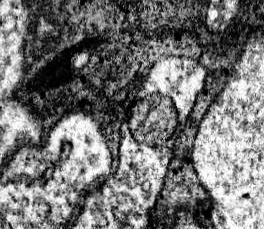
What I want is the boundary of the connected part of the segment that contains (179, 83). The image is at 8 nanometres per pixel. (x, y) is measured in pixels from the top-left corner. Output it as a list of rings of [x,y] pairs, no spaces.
[[[164,57],[164,59],[156,61],[150,67],[140,91],[156,91],[160,95],[168,95],[176,103],[180,127],[184,127],[198,93],[204,89],[206,69],[200,63],[184,57]]]

